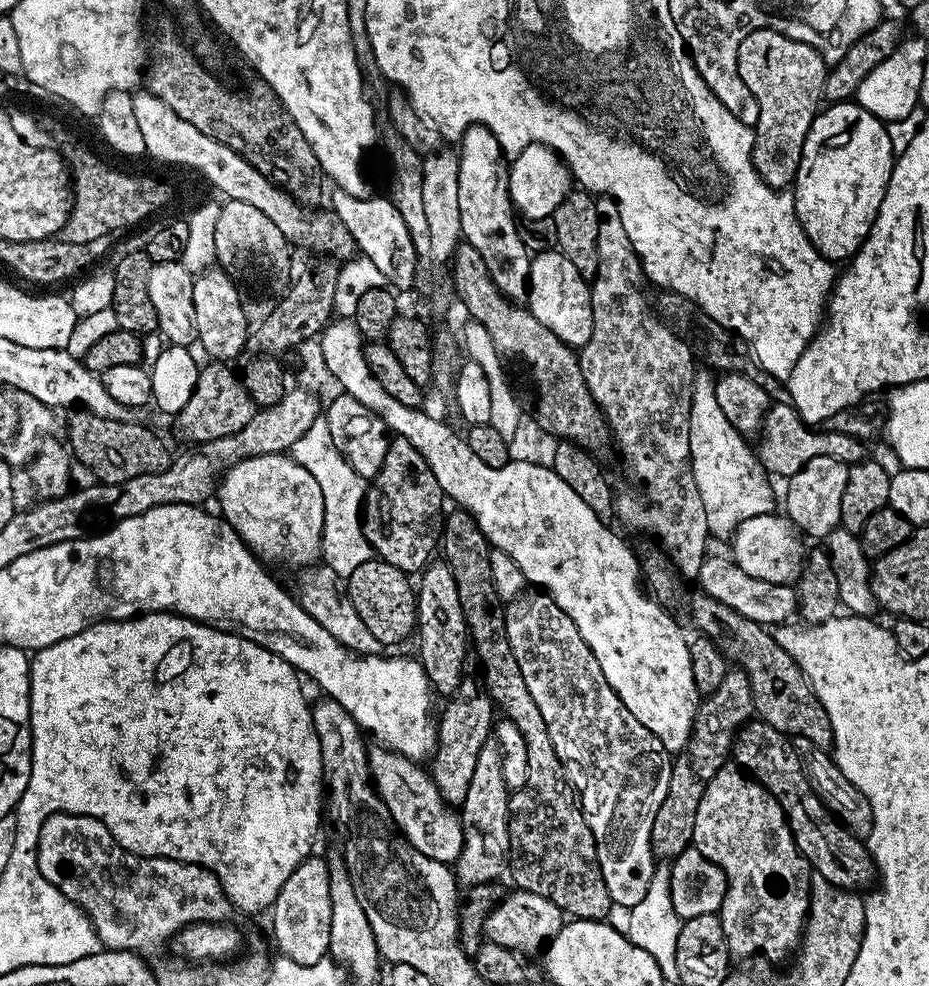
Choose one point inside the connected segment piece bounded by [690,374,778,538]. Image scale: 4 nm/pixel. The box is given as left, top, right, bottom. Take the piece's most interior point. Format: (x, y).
(734, 487)

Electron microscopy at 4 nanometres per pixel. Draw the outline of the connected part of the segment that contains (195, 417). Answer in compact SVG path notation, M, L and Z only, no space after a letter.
M208 362L208 365L205 363L201 367L198 382L194 386L194 394L190 394L190 402L186 402L186 406L182 406L182 410L175 417L176 424L186 439L223 442L227 436L238 434L238 430L242 430L242 426L246 426L246 422L250 422L250 418L254 418L254 414L258 410L256 403L250 398L247 389L244 388L243 379L237 373L235 376L228 368L231 367L224 362Z

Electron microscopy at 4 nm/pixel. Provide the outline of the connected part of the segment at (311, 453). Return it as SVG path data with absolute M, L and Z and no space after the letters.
M317 422L310 426L310 430L306 430L306 434L302 434L302 438L298 438L294 449L294 459L298 463L304 464L306 470L310 470L314 474L318 486L322 486L322 502L326 506L326 519L324 522L324 541L320 543L320 551L323 559L330 566L330 570L334 570L334 574L346 578L357 569L361 561L369 559L372 549L370 542L363 535L362 509L365 497L362 495L362 488L360 492L362 478L355 472L354 466L350 466L350 462L346 462L346 458L338 450L338 446L334 446L334 438L328 437L328 425L324 422Z

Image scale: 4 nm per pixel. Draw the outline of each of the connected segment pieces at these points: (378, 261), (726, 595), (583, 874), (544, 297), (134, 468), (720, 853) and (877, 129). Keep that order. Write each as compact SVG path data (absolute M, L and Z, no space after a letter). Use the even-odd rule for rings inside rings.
M335 187L332 191L334 192L330 198L331 204L329 204L331 211L346 226L346 230L350 231L361 255L375 264L385 281L395 291L413 289L417 276L417 254L406 223L391 199L385 195L382 197L375 196L375 194L360 197L339 187Z
M709 555L702 562L698 573L699 591L722 602L722 606L730 606L730 610L765 626L787 625L791 621L788 619L797 615L797 589L791 583L775 584L750 578L750 574L746 574L735 560L724 556Z
M463 510L452 511L445 515L442 525L442 556L448 561L450 574L454 574L458 586L458 602L462 602L474 656L480 659L479 667L493 705L499 711L501 708L503 719L514 722L514 726L522 730L522 738L526 738L528 777L509 799L507 848L512 880L517 889L550 899L569 917L606 921L612 899L602 878L594 834L580 808L575 787L569 777L568 780L564 777L566 765L558 758L554 742L550 742L546 718L542 718L542 710L538 710L534 698L530 698L526 678L522 678L522 670L518 670L518 658L514 658L514 650L510 650L504 617L506 604L498 590L494 590L494 578L490 574L493 549L473 516Z
M558 250L537 252L531 257L528 266L528 287L526 289L526 307L529 312L542 322L542 326L558 334L562 342L566 342L577 350L590 342L590 334L594 334L594 310L592 309L592 289L589 281Z
M76 410L68 420L68 440L70 451L96 475L97 481L105 484L121 484L138 474L154 474L166 470L174 459L174 452L164 445L164 440L156 432L132 424L128 420L107 420L98 418L92 412ZM76 412L76 413L75 413ZM72 443L72 444L71 444Z
M739 766L720 768L718 774L714 774L714 778L710 778L710 782L706 786L706 794L702 794L702 802L698 802L698 818L694 818L694 834L692 835L691 847L697 848L703 856L710 858L710 862L714 862L726 874L728 889L718 915L722 922L722 934L726 934L726 946L728 947L729 957L760 955L756 957L763 958L768 962L777 962L776 960L784 960L789 955L789 959L799 949L800 937L804 935L810 895L810 869L807 858L796 848L794 838L790 834L788 819L785 818L782 806L778 806L776 799L760 783L753 780L743 768Z
M832 102L816 113L806 134L806 142L802 146L802 158L794 181L794 195L798 222L802 230L806 230L810 242L827 260L847 262L863 246L864 239L870 234L874 218L882 206L893 163L894 153L885 121L870 114L861 104Z

